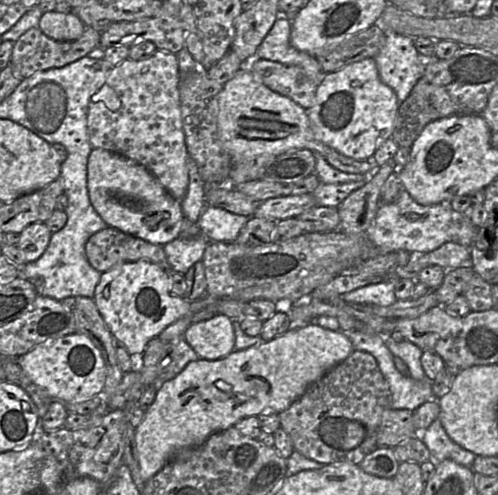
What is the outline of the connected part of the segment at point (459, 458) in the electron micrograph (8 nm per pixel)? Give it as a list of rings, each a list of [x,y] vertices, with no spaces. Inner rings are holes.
[[[437,418],[417,438],[427,446],[435,464],[449,459],[460,465],[472,468],[477,455],[456,444],[446,433]]]

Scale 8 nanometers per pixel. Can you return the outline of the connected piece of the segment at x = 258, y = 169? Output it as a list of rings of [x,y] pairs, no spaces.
[[[246,68],[240,69],[223,85],[216,95],[216,103],[218,136],[233,162],[228,185],[235,186],[262,179],[265,163],[293,149],[309,149],[322,155],[332,167],[347,173],[365,174],[375,172],[379,168],[373,156],[365,160],[355,160],[318,140],[311,129],[307,110],[290,98],[268,88]]]

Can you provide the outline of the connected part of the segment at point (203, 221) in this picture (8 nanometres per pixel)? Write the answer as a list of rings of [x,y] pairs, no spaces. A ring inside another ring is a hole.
[[[207,205],[199,216],[199,219],[193,223],[208,241],[234,242],[241,229],[249,220],[249,217],[235,214],[219,207]]]

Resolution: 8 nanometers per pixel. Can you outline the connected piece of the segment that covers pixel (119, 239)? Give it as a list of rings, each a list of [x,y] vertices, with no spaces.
[[[105,227],[89,237],[85,244],[89,264],[100,273],[118,263],[147,260],[170,273],[163,246]]]

